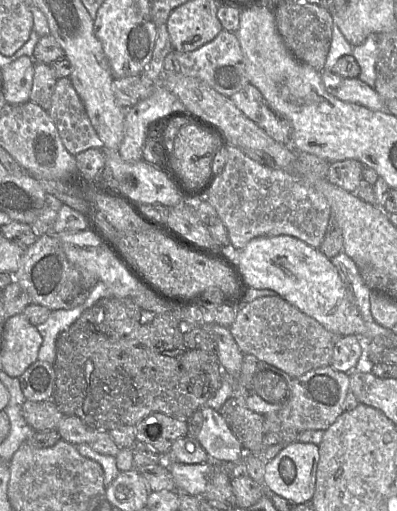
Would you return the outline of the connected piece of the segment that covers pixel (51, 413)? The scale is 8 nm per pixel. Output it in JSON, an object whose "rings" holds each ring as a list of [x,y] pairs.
{"rings":[[[26,400],[22,406],[22,415],[36,432],[57,430],[59,422],[64,417],[52,400]]]}

